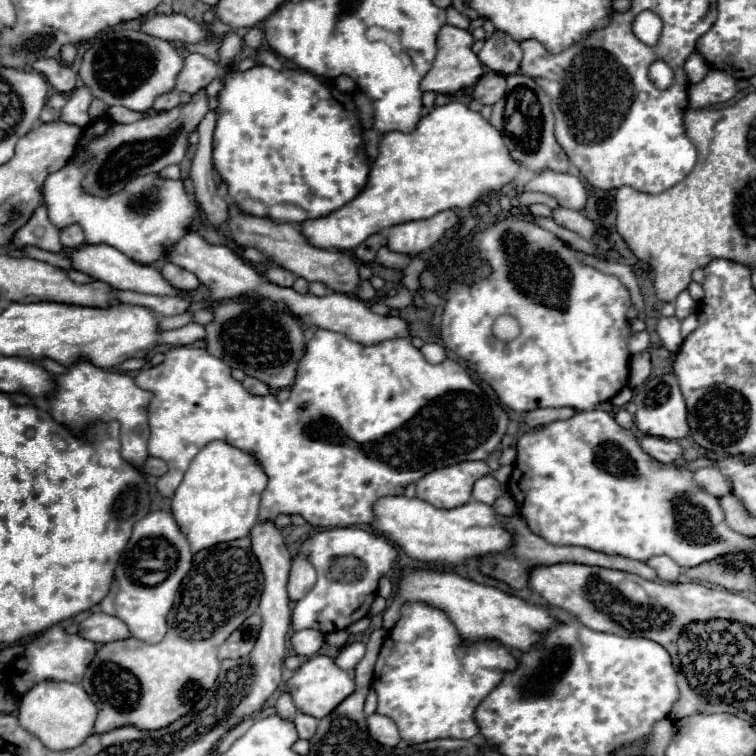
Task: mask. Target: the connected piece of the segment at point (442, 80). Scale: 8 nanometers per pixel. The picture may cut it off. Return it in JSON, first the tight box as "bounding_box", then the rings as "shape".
{"bounding_box":[420,25,484,93],"shape":[[[444,25],[438,33],[438,53],[436,53],[434,65],[422,79],[420,89],[434,91],[434,93],[456,93],[460,89],[476,85],[476,81],[480,79],[484,69],[482,69],[482,63],[478,61],[476,53],[472,53],[472,43],[474,43],[474,39],[468,31],[452,27],[452,25]]]}

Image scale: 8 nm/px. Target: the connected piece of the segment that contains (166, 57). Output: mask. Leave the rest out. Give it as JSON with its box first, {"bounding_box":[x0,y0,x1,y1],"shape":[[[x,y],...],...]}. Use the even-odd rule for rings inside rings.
{"bounding_box":[80,27,182,111],"shape":[[[112,27],[102,31],[86,49],[80,65],[80,79],[94,97],[108,107],[122,105],[132,111],[148,111],[154,99],[176,87],[176,75],[182,69],[182,59],[174,45],[140,31]]]}

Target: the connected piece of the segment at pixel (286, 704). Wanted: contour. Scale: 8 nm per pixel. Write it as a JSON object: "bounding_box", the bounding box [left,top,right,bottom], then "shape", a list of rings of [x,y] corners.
{"bounding_box":[276,693,298,721],"shape":[[[282,693],[280,699],[278,699],[278,703],[276,703],[276,715],[280,715],[280,717],[286,719],[286,721],[292,721],[292,719],[296,717],[296,713],[298,713],[298,711],[296,711],[290,695]]]}

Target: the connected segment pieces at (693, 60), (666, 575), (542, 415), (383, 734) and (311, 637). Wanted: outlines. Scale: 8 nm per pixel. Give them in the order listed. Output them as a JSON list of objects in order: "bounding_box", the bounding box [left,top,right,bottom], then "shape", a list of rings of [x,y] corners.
[{"bounding_box":[684,51,710,83],"shape":[[[694,51],[694,53],[688,57],[684,69],[686,69],[686,75],[688,75],[690,83],[700,83],[700,81],[706,77],[706,73],[710,71],[708,63],[704,61],[704,57],[700,57],[698,51]]]},{"bounding_box":[648,557,682,583],"shape":[[[652,557],[648,561],[648,565],[658,573],[658,579],[660,581],[666,581],[666,583],[676,583],[678,577],[682,575],[682,567],[676,565],[670,557]]]},{"bounding_box":[524,407,576,427],"shape":[[[562,407],[562,409],[534,409],[530,413],[524,415],[528,427],[538,427],[538,425],[548,425],[552,421],[558,421],[558,419],[568,419],[576,413],[576,409],[568,409],[568,407]]]},{"bounding_box":[368,713,400,747],"shape":[[[378,713],[370,715],[368,717],[368,731],[378,743],[382,743],[386,747],[396,747],[400,743],[398,727],[390,717],[384,717],[384,715],[378,715]]]},{"bounding_box":[290,629,324,657],"shape":[[[302,629],[302,631],[294,631],[292,637],[290,637],[290,643],[294,647],[294,651],[298,655],[304,655],[304,657],[312,657],[318,653],[318,649],[322,647],[324,643],[324,635],[316,629]]]}]

